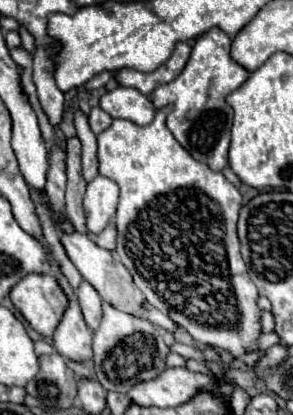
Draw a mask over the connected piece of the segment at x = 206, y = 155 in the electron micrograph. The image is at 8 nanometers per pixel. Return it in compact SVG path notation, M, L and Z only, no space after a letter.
M210 29L208 33L200 35L192 47L184 71L174 81L156 87L156 91L150 95L158 109L164 105L174 105L174 111L166 119L168 129L194 159L206 163L214 171L222 171L228 165L232 109L226 103L226 95L238 89L250 77L250 71L230 57L230 45L232 39L222 33L222 29Z

